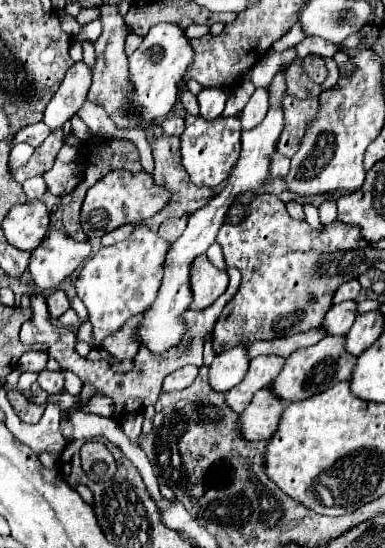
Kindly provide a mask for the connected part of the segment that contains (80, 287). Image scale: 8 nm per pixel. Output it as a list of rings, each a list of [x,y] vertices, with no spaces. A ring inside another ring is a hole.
[[[142,224],[136,226],[134,234],[114,246],[100,248],[96,256],[86,260],[80,270],[76,290],[78,298],[86,304],[90,322],[92,322],[92,342],[100,344],[106,336],[118,332],[122,324],[150,308],[154,298],[158,296],[162,274],[164,274],[164,258],[168,252],[168,242],[158,234],[150,232]]]

